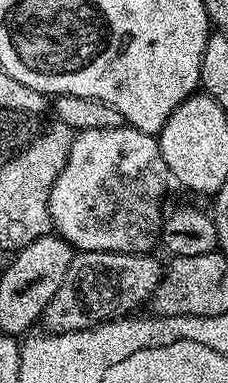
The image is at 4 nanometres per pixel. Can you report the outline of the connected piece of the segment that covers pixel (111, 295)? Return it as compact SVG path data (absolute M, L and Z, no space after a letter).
M82 250L73 253L70 268L66 268L66 276L62 276L62 284L50 304L46 304L42 326L45 331L53 334L65 334L75 330L88 330L91 326L98 326L115 319L117 316L131 315L140 305L151 299L154 288L164 275L162 262L156 259L155 253L147 254L119 254L118 252L102 252L101 250Z

